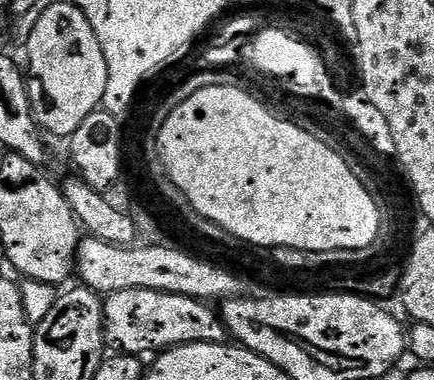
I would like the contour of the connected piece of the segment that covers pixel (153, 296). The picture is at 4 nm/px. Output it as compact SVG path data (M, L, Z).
M123 289L119 293L108 296L105 305L105 342L114 352L126 355L145 357L148 351L160 353L171 347L182 347L192 343L224 343L231 339L230 332L225 328L218 308L210 305L206 300L195 297L183 297L163 293L155 289Z

